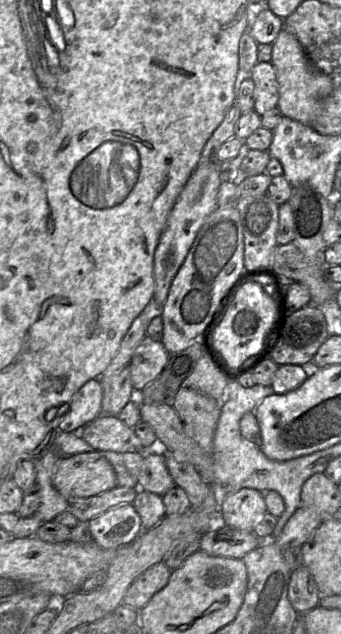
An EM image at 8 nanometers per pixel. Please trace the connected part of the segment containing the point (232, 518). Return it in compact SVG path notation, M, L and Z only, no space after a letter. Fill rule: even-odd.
M242 488L229 493L221 504L224 524L244 532L253 533L266 512L264 493L252 488Z

